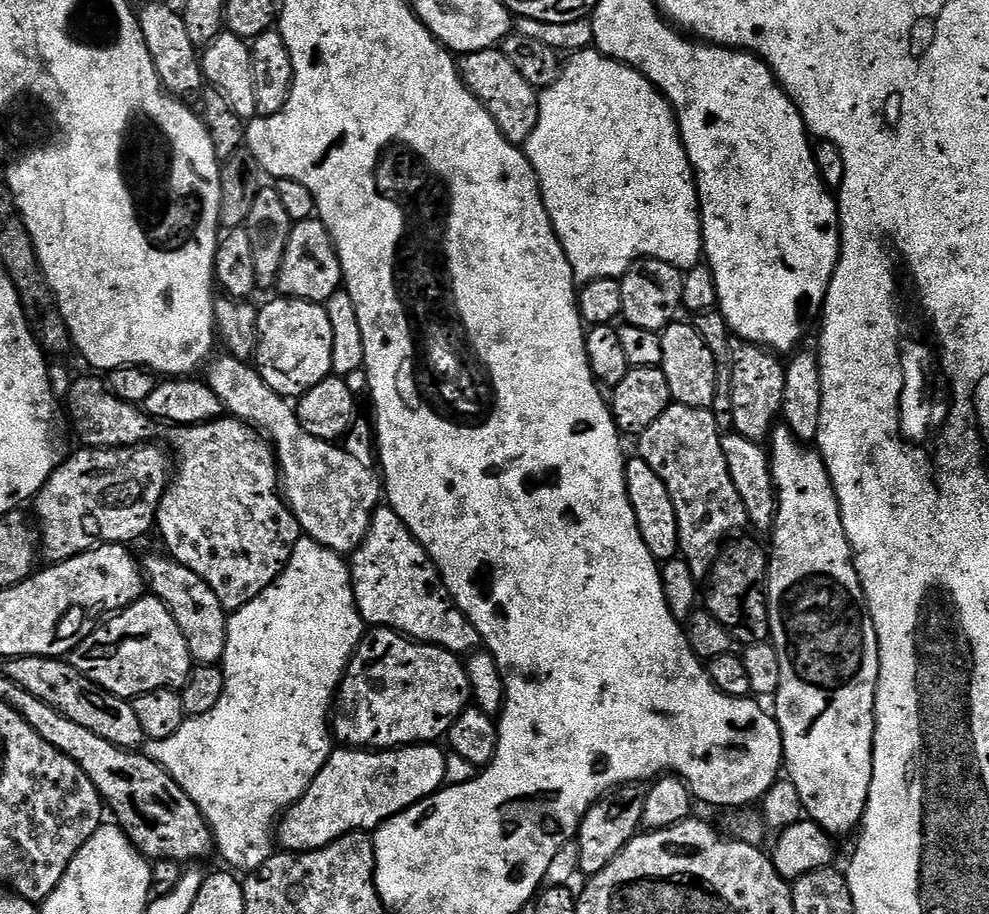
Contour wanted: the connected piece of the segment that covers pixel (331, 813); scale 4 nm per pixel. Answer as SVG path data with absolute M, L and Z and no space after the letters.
M436 746L393 748L390 754L369 754L358 748L337 747L334 754L328 757L328 764L322 766L318 779L306 790L302 799L283 813L278 824L279 847L289 852L312 852L315 848L333 844L347 832L375 830L391 816L406 812L413 804L435 796L442 787L440 779L447 768L448 764L440 757Z

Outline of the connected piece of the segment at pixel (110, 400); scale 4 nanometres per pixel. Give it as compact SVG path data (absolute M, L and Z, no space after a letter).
M77 375L73 379L66 399L66 416L75 439L77 436L81 445L89 448L130 448L134 444L157 439L157 421L153 420L141 405L131 404L115 396L99 375L88 375L92 376Z

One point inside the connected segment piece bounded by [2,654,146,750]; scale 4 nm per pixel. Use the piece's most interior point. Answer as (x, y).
(53, 679)

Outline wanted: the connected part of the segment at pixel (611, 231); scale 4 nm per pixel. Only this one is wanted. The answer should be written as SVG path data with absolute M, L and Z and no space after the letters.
M595 47L585 48L582 52L573 52L563 61L560 77L539 93L540 109L538 126L530 138L522 145L522 151L528 157L530 166L536 171L540 183L540 193L548 211L550 222L558 234L558 242L570 262L577 285L583 286L598 278L619 278L628 267L638 259L661 260L681 270L695 268L704 256L704 233L700 231L700 199L696 193L696 176L688 161L684 143L680 137L680 127L672 105L664 95L651 84L637 68L632 68L613 56L603 56Z

